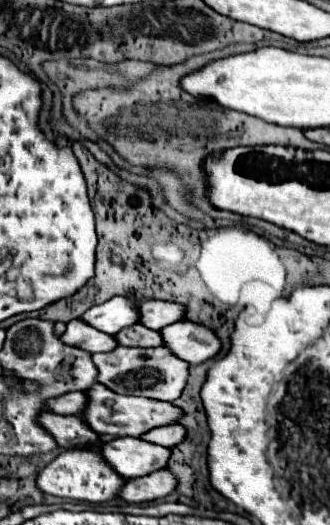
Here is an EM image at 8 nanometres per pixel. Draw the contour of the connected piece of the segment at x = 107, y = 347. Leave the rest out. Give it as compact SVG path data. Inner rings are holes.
M79 319L67 325L67 331L61 335L63 343L69 347L83 349L87 353L107 353L115 349L115 337L107 337L107 333L99 333L89 325L83 325Z

